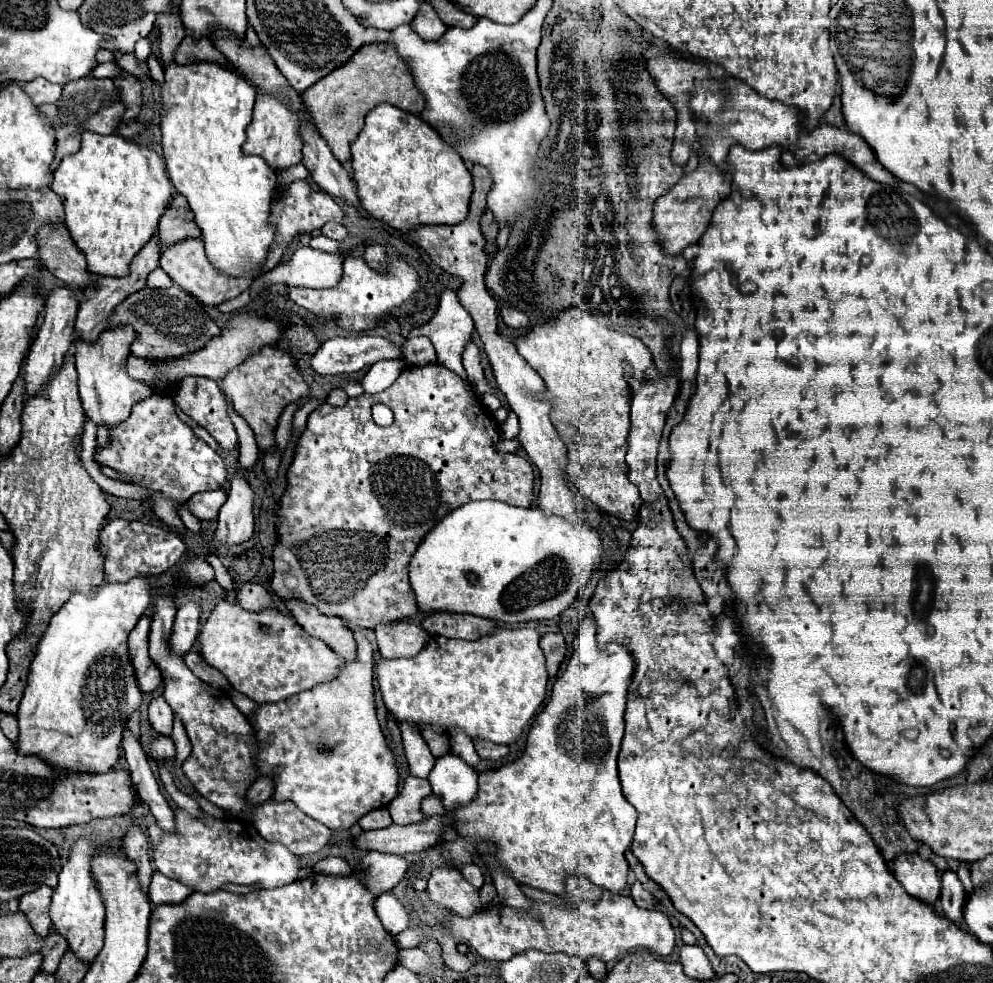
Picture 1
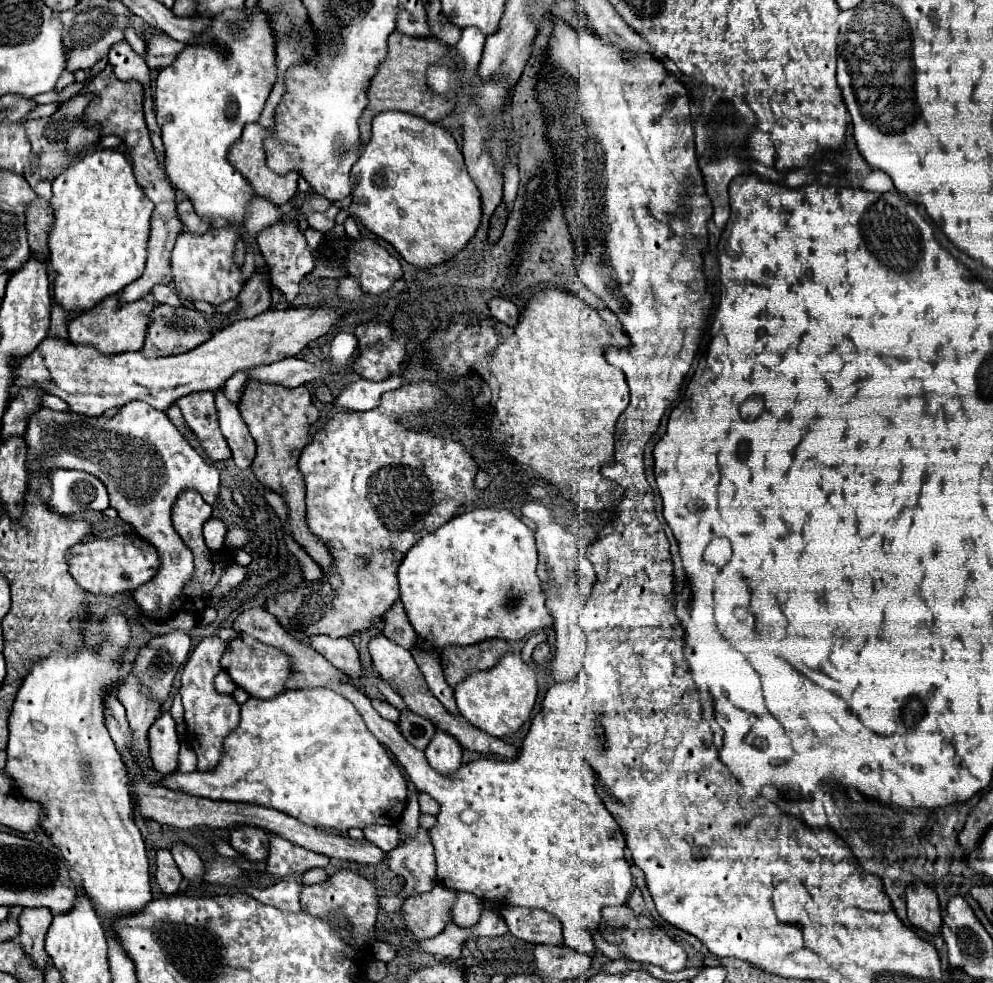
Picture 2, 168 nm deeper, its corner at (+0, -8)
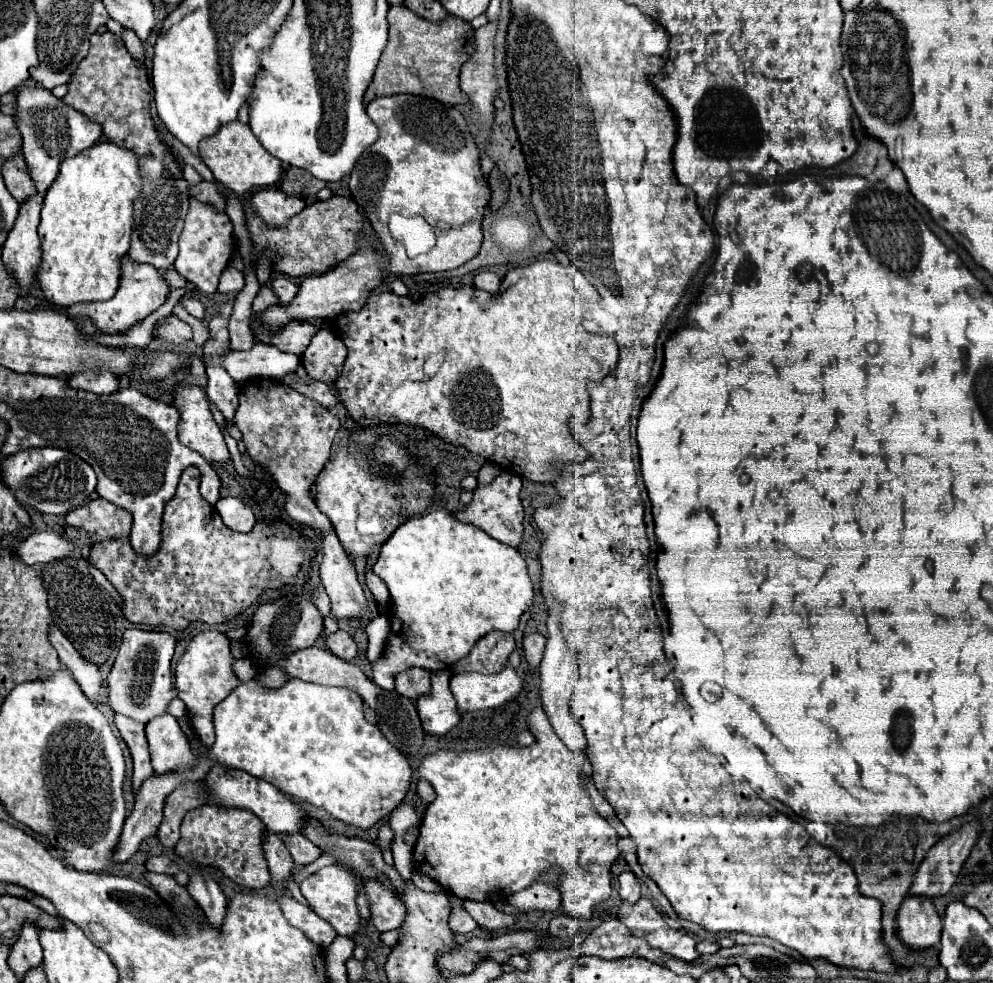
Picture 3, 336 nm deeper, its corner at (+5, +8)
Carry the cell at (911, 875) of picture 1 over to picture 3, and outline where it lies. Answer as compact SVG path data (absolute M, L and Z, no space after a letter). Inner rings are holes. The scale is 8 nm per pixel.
M906 896L898 910L898 934L912 948L930 948L940 942L942 918L926 896Z

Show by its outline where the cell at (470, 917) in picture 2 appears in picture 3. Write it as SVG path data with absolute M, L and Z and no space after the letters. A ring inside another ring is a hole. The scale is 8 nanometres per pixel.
M450 894L450 900L452 900L452 914L450 914L450 928L454 934L466 934L466 932L472 932L478 924L472 920L472 916L466 912L464 908L464 900Z

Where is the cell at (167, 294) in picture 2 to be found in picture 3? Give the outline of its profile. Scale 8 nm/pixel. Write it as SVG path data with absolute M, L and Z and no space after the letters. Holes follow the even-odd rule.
M180 298L180 304L192 314L192 316L196 316L196 318L202 318L204 316L204 306L202 306L202 302L198 302L196 298Z

